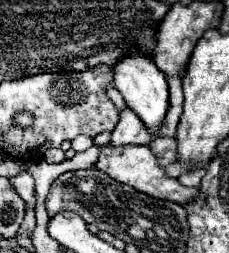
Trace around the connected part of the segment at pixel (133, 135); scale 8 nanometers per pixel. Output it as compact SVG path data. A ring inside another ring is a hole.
M128 107L124 111L120 111L120 121L118 121L116 129L112 131L110 145L116 145L116 147L118 145L130 145L130 143L148 145L150 141L152 141L152 135L144 127L142 119Z

